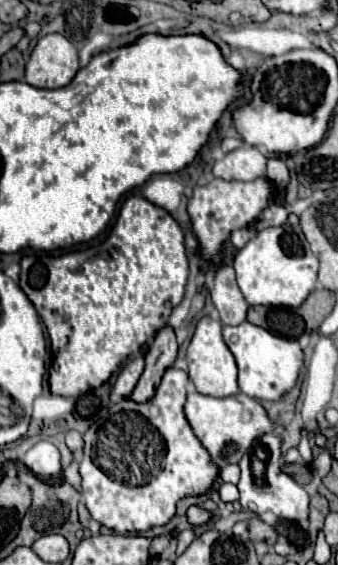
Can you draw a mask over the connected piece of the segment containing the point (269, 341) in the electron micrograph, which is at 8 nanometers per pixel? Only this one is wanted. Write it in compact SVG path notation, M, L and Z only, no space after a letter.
M244 322L240 326L224 326L224 342L238 364L238 386L250 398L278 402L294 388L304 364L304 352L297 339L275 335L260 326Z

